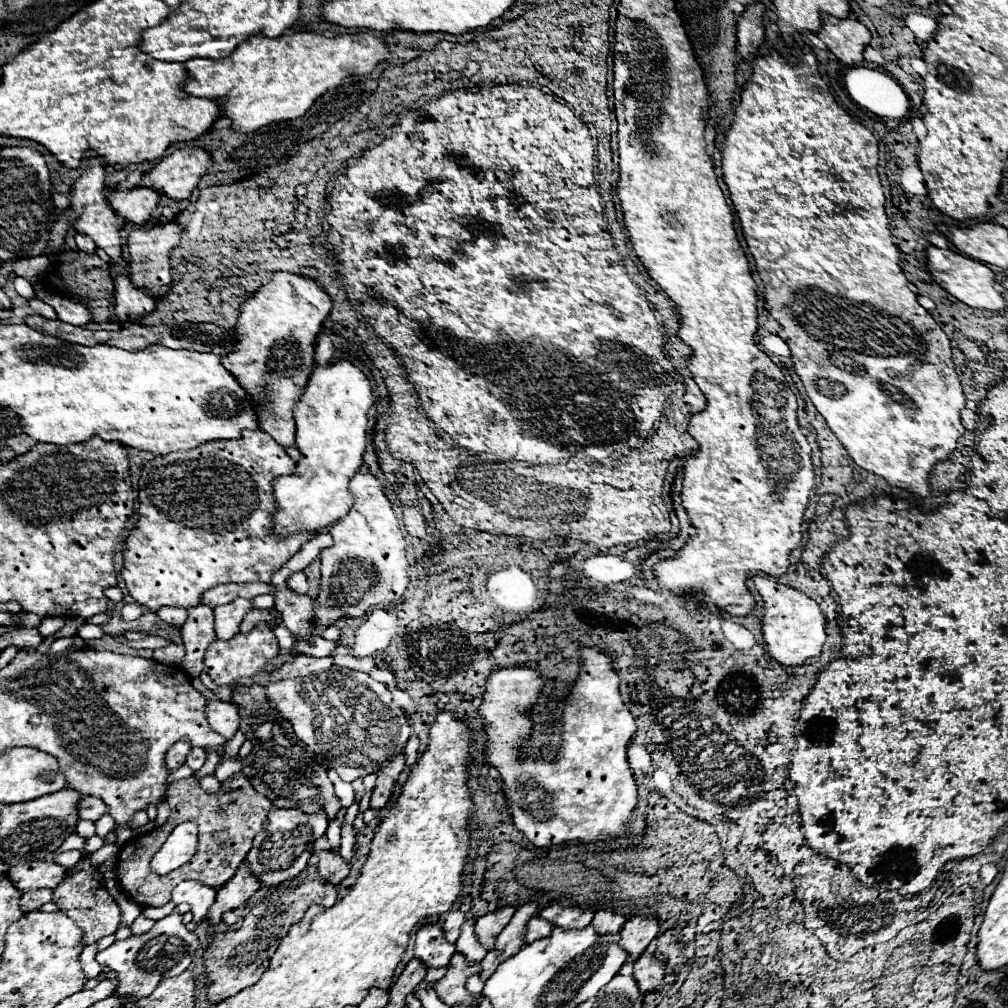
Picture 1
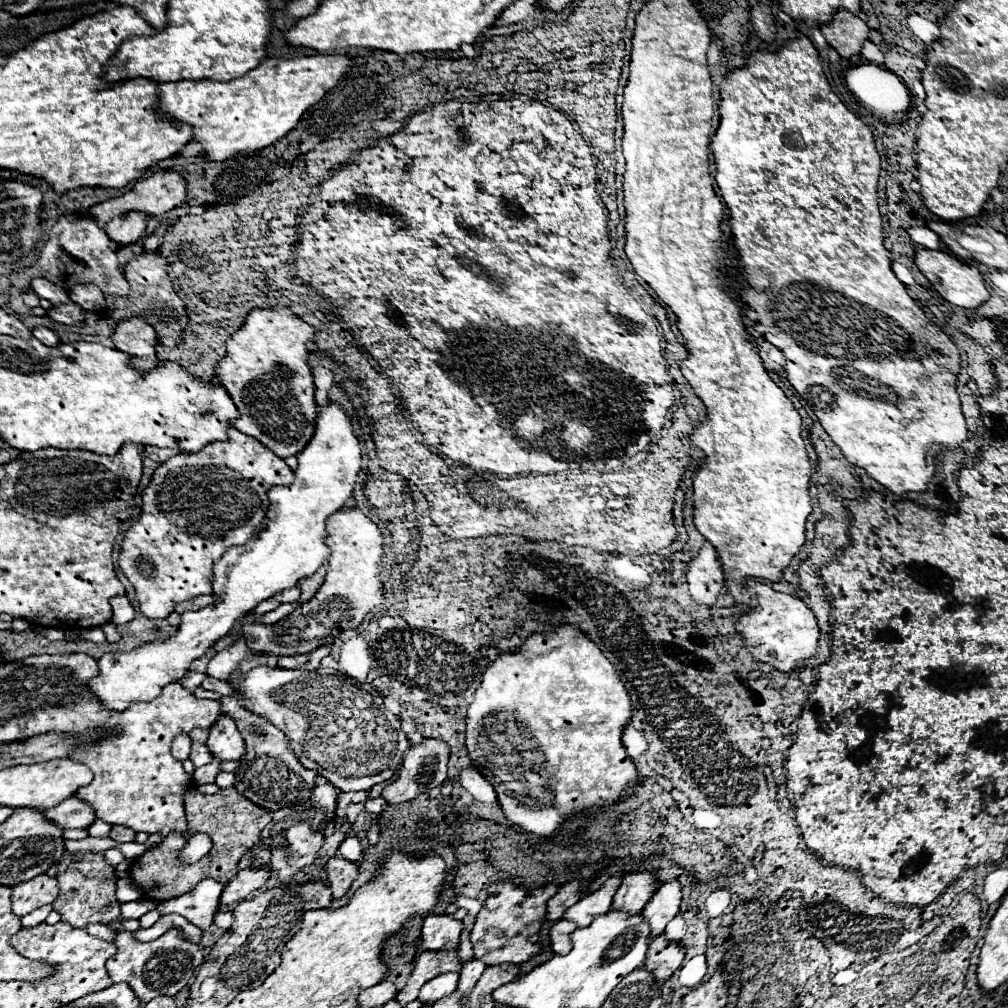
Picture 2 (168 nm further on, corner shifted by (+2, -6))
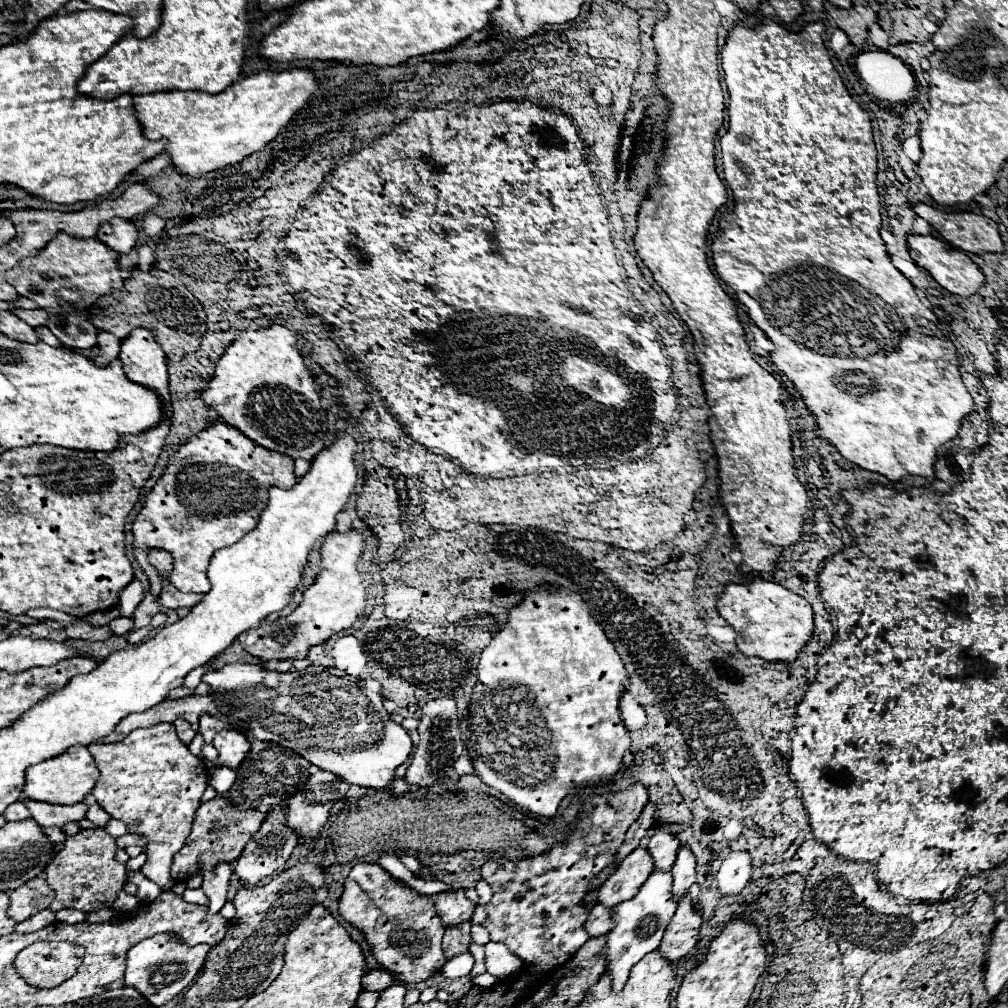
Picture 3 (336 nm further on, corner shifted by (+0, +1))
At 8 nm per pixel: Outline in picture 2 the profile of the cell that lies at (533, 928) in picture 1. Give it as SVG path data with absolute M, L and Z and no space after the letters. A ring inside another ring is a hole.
M557 921L551 929L549 929L549 945L555 953L567 953L571 947L569 943L569 933L573 933L573 929L577 929L575 923L569 921Z

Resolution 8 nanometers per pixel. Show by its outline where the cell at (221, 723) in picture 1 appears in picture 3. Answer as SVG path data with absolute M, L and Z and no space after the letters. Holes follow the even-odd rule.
M221 730L213 738L213 746L217 748L219 756L211 764L215 768L217 766L227 766L231 770L235 770L245 760L247 752L251 750L251 742L247 740L247 736L243 736L237 730Z

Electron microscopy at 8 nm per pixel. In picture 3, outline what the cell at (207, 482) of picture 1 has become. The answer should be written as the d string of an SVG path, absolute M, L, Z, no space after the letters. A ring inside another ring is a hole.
M213 422L195 434L169 460L133 522L133 552L151 582L151 594L161 594L161 576L147 558L149 550L159 548L173 556L173 570L167 578L179 592L207 594L207 566L211 556L235 544L257 526L261 512L267 508L271 486L287 490L295 484L297 476L289 456L259 448L229 424Z

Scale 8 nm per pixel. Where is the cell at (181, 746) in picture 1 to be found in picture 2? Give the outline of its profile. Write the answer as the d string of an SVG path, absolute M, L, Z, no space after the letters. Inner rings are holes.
M177 735L173 739L173 747L171 747L171 753L177 761L185 761L189 757L189 751L191 751L191 739L189 735Z

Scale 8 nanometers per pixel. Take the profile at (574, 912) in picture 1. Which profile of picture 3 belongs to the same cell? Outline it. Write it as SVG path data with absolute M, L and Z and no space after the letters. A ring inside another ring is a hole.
M635 848L599 888L599 904L615 906L619 902L629 900L631 896L635 896L635 892L639 892L651 872L653 860L647 848Z

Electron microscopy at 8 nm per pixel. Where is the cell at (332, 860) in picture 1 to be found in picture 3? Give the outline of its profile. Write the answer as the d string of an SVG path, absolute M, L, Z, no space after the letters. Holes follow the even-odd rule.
M359 862L351 868L339 900L339 914L365 934L381 968L395 974L393 978L399 982L423 982L447 962L441 948L445 928L433 900L393 878L379 864Z

